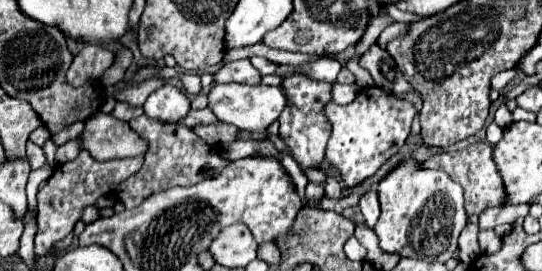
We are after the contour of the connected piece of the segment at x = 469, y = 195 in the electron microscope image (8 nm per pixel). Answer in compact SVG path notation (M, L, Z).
M474 142L462 150L456 150L456 152L444 150L440 154L434 154L428 160L424 160L422 166L444 170L446 174L450 174L450 178L464 188L464 202L466 202L464 206L466 206L468 216L482 214L486 208L502 204L502 178L490 158L490 150L492 150L492 146L488 146L484 142Z

